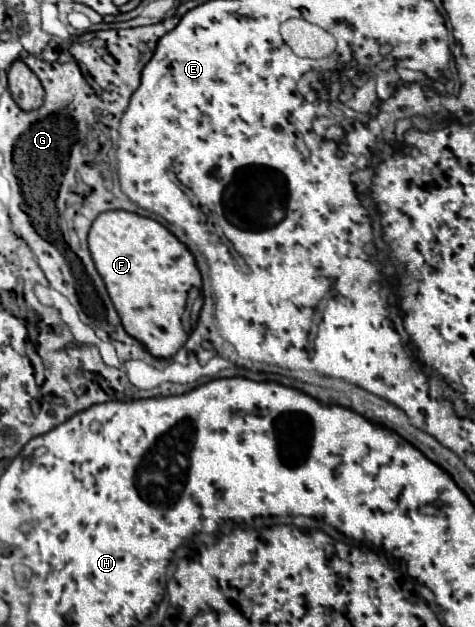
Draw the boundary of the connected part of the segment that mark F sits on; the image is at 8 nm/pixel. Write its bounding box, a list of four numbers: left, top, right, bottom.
[88,210,202,358]

